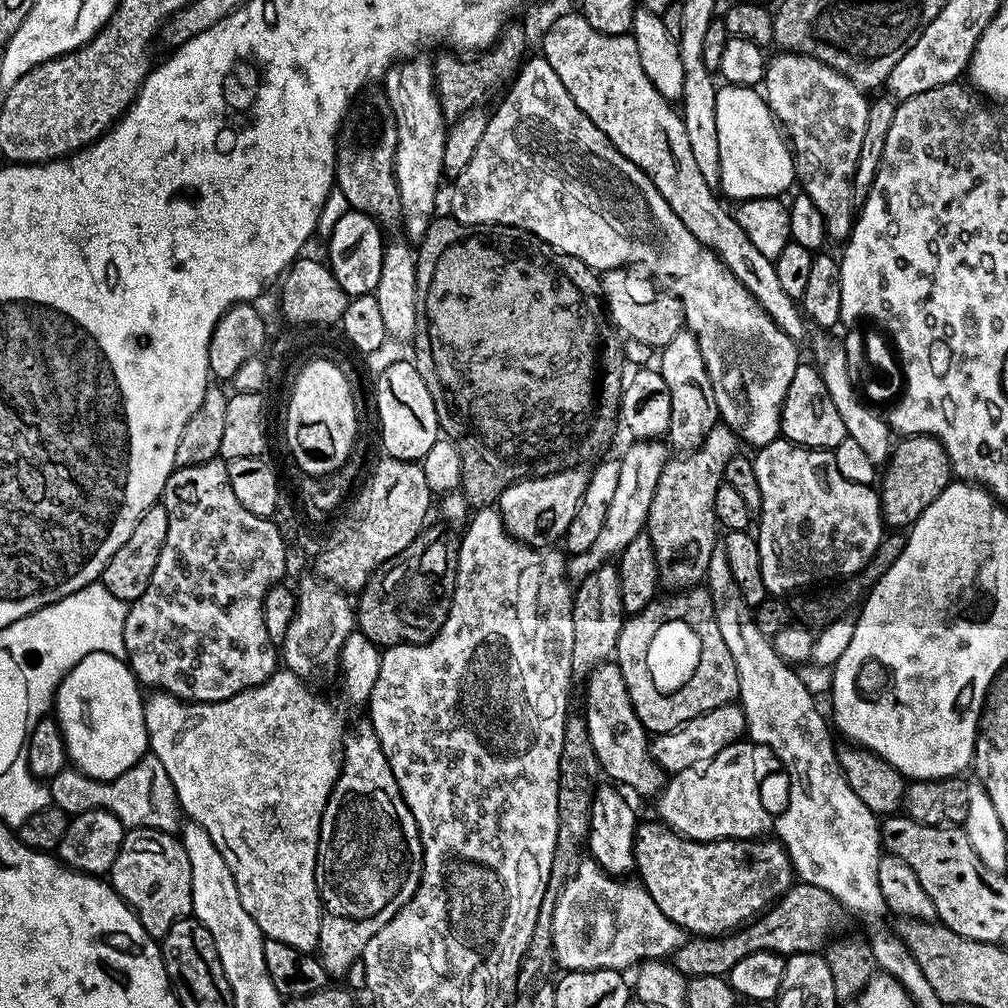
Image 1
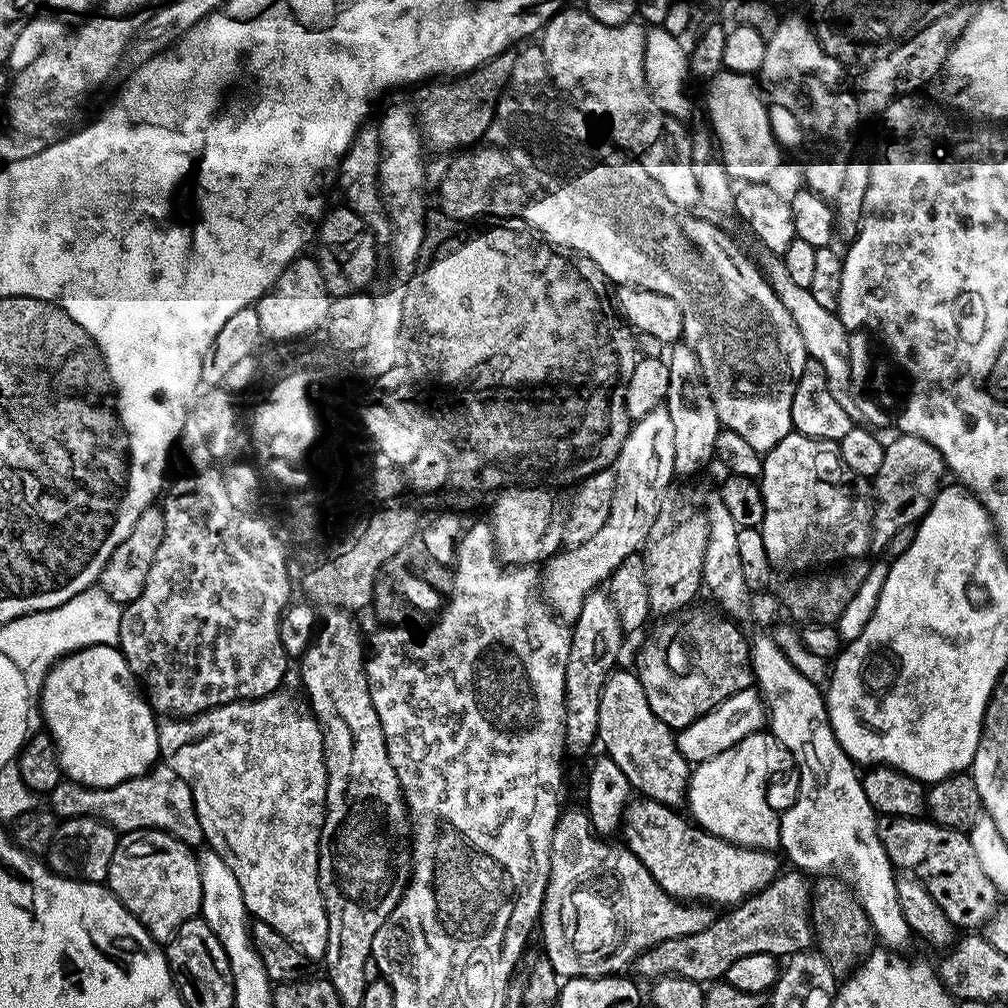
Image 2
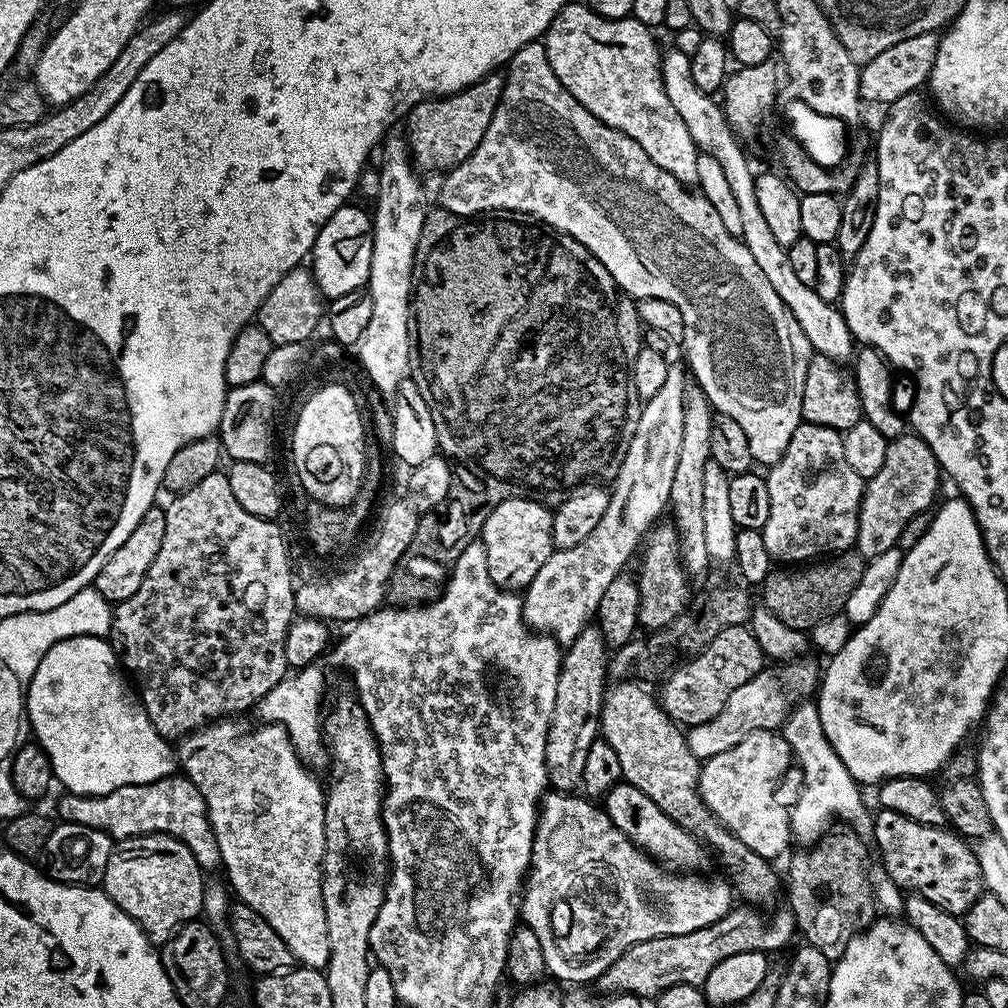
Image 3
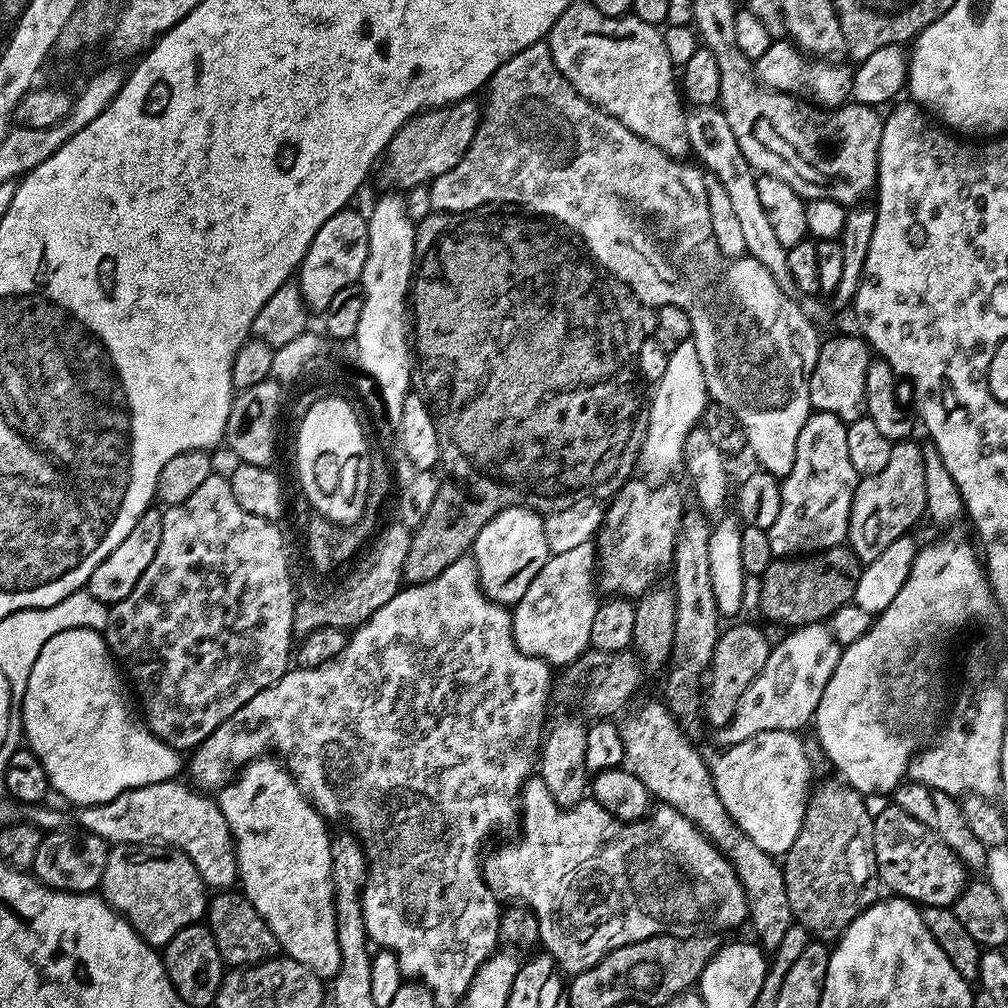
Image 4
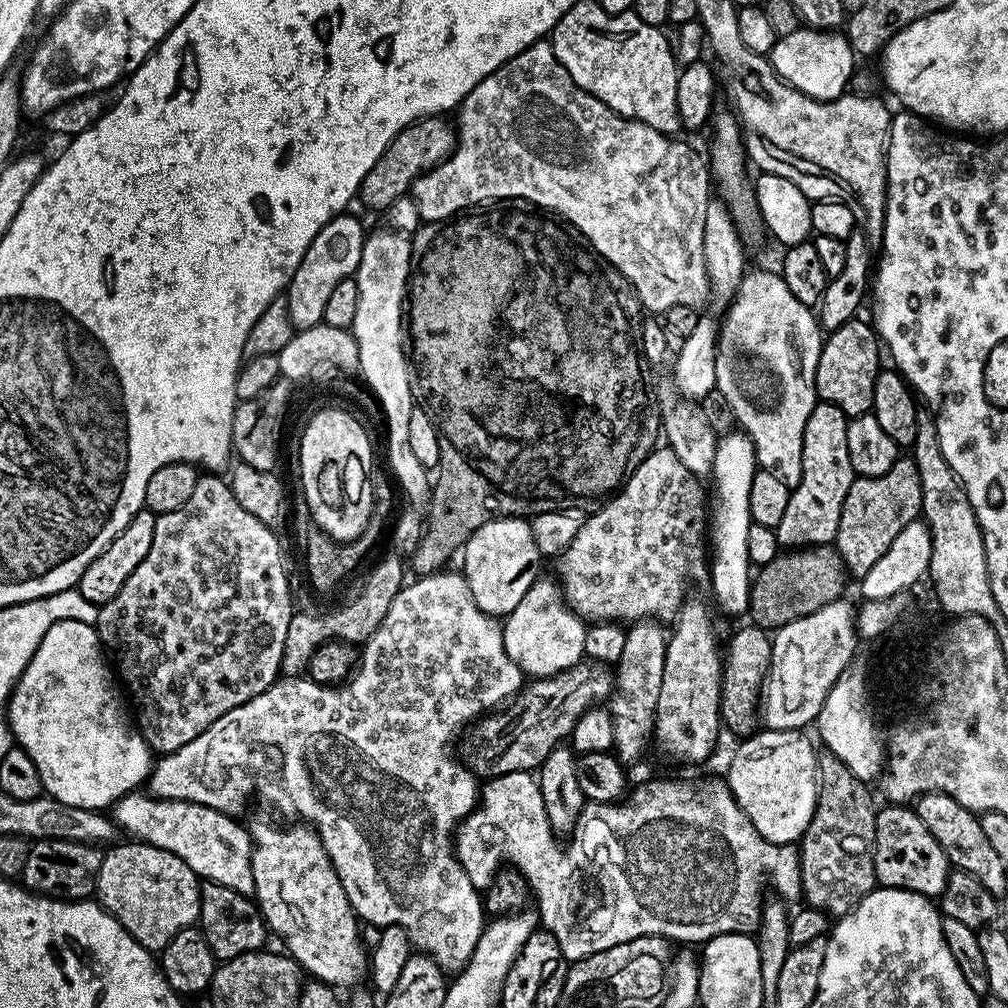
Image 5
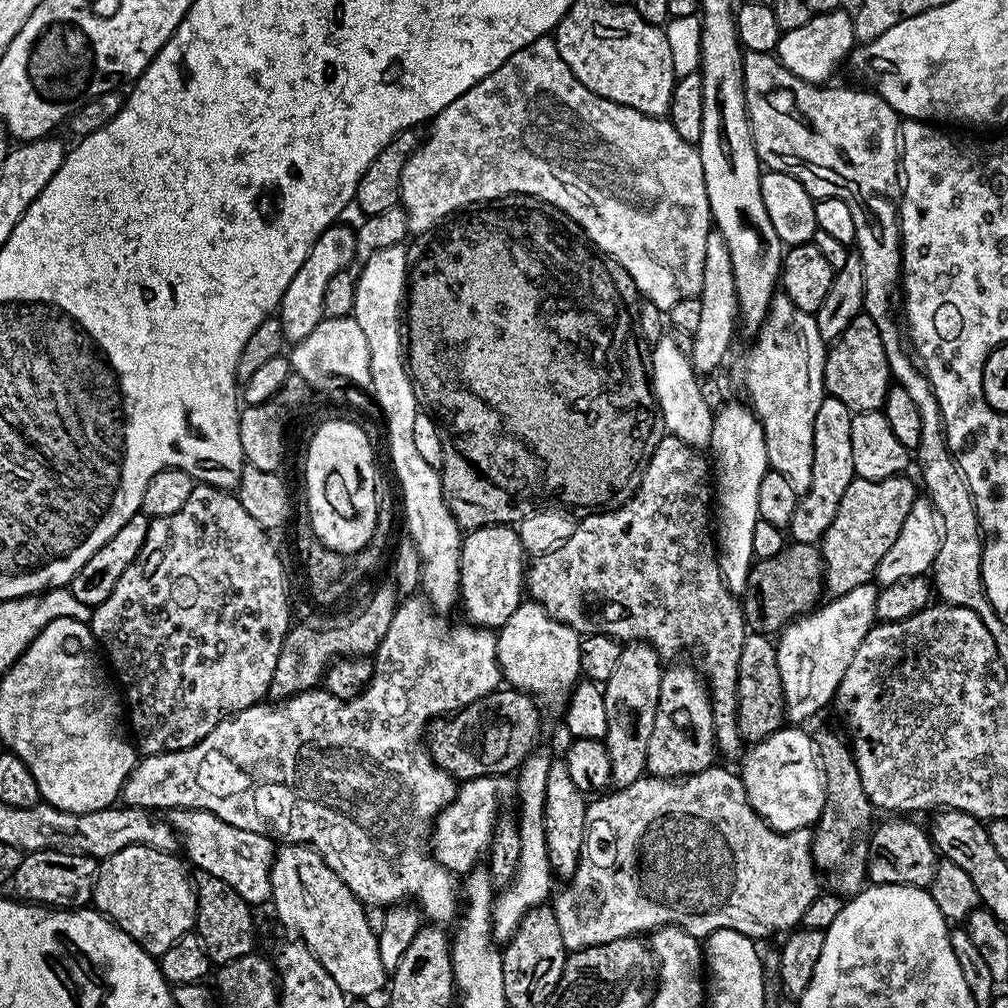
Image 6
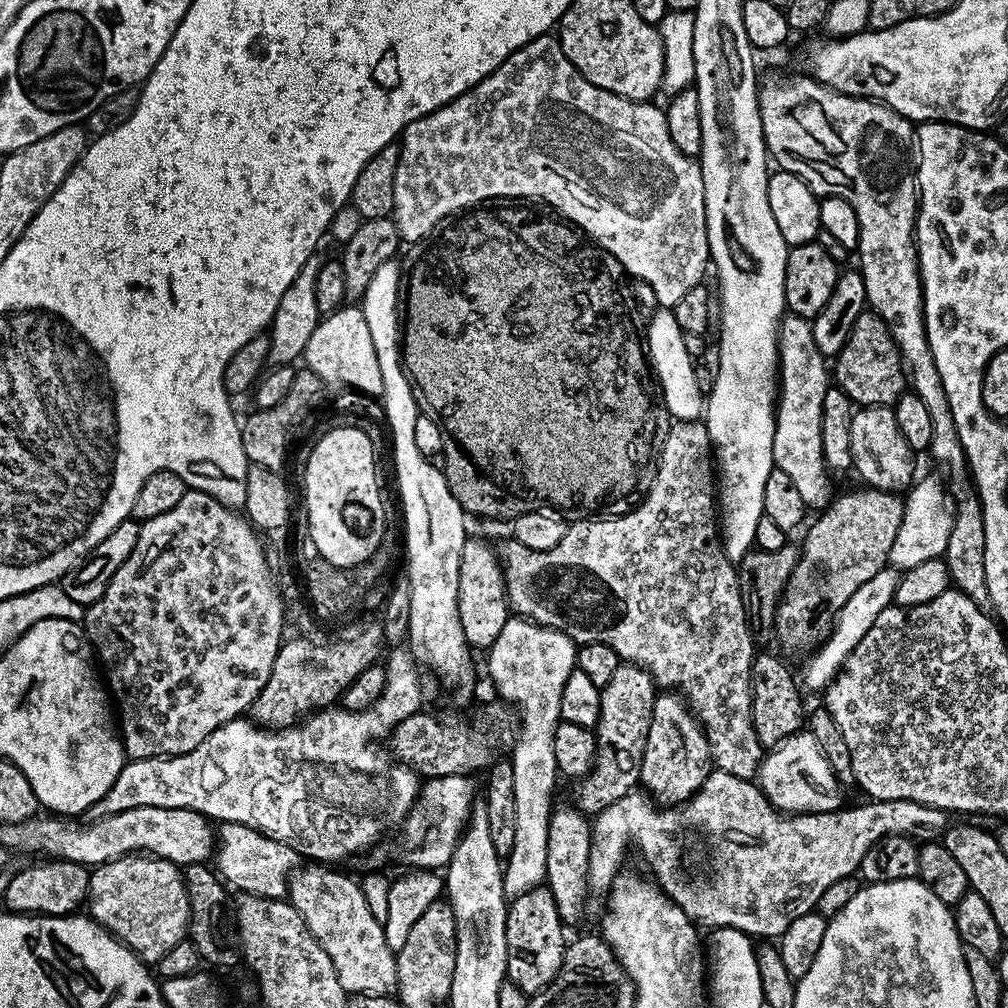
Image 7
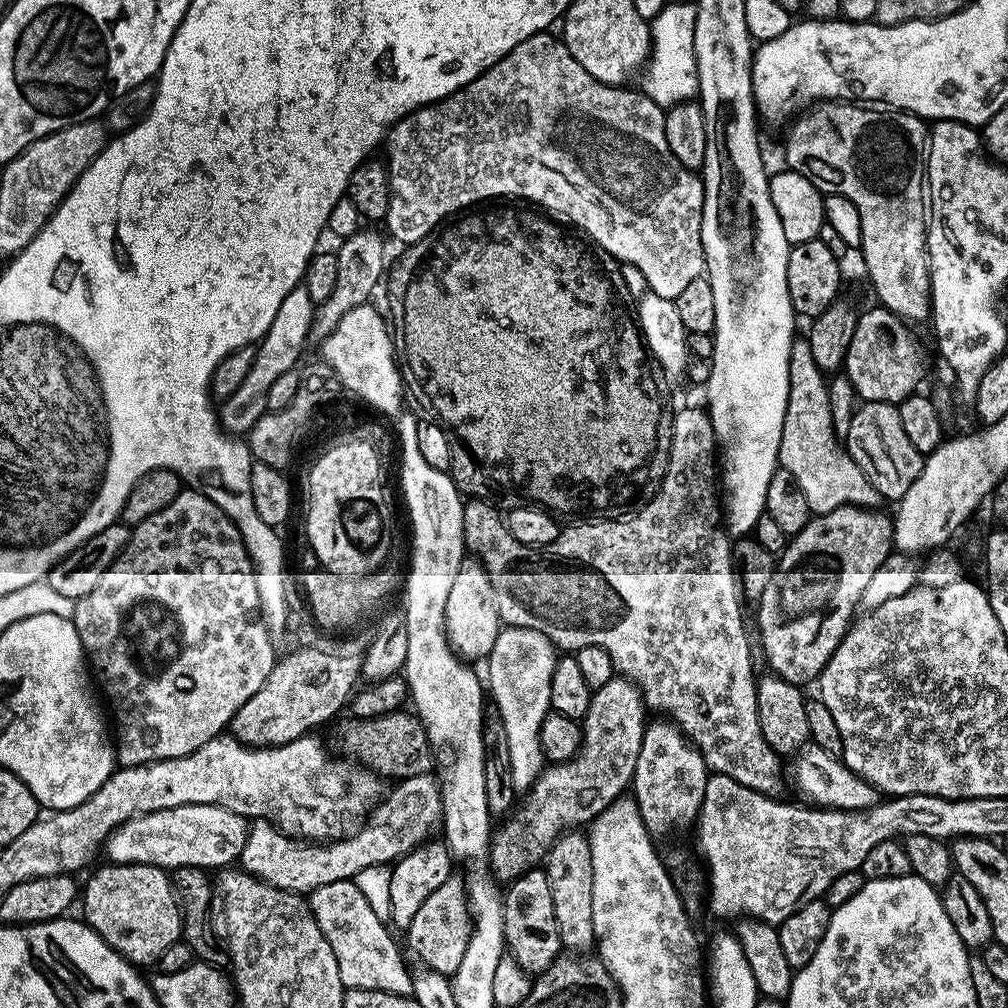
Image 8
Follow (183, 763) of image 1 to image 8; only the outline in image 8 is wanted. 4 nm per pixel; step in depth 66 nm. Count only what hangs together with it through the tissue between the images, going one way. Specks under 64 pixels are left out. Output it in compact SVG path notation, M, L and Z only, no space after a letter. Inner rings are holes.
M352 880L318 886L310 893L310 907L326 942L330 942L330 950L334 950L334 958L338 958L338 974L345 989L365 988L395 996L412 996L412 972L404 965L405 953L402 948L400 953L389 925L378 920Z

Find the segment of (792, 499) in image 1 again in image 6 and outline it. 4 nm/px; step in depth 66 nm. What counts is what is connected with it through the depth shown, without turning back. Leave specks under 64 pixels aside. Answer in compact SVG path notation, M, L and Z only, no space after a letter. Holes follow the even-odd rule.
M825 395L822 406L818 406L818 414L814 414L814 470L810 478L812 488L805 496L797 499L796 509L786 529L787 535L797 544L816 544L824 539L830 522L834 522L836 517L838 502L842 502L842 494L846 494L846 486L850 486L856 476L850 446L853 415L843 402L829 395Z

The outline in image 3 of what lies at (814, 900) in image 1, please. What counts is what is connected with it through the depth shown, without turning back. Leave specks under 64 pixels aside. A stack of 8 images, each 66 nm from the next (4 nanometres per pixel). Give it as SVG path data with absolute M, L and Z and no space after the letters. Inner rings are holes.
M734 906L718 922L702 930L690 930L690 934L674 934L662 938L650 938L646 942L632 944L606 971L594 981L604 994L631 994L641 998L655 998L675 984L702 986L710 978L710 970L724 958L747 952L773 954L784 948L797 935L796 919L786 906L769 916L759 907Z

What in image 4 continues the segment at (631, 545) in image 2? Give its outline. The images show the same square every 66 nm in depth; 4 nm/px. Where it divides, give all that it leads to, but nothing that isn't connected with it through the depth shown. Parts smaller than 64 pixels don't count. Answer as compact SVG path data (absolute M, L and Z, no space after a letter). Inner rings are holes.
M691 339L682 340L668 353L666 374L655 381L656 393L652 396L652 405L646 408L644 440L638 453L639 463L644 463L648 472L664 472L681 463L684 453L684 439L688 437L701 419L710 397L704 381L704 371L698 362L696 348ZM589 542L578 546L575 550L566 550L566 554L549 555L546 566L534 574L534 582L530 582L526 594L514 605L512 612L512 633L514 642L527 656L537 656L545 660L549 666L567 666L573 664L591 645L591 627L594 623L594 614L598 597L592 593L594 588L594 569L598 564L598 548L595 543Z

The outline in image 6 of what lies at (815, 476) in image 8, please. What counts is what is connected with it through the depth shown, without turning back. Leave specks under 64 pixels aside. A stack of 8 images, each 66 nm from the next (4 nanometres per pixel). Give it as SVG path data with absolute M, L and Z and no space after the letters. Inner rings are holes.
M783 294L772 297L768 317L755 333L756 345L744 356L744 388L748 391L747 403L760 421L766 438L766 458L771 471L782 474L797 497L811 490L810 478L814 470L814 414L822 406L824 397L824 358L826 341L818 334L816 317L813 313L798 310L794 302Z

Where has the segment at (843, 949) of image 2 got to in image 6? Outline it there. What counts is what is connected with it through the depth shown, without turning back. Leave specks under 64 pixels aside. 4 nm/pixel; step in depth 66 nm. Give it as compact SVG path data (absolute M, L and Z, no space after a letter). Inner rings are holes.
M828 728L815 733L814 739L816 754L820 757L820 768L824 771L826 802L820 819L814 825L812 854L823 867L824 864L828 867L827 887L829 884L833 893L851 898L866 884L868 842L865 836L873 823L874 809L862 786L862 774L858 774L856 755L852 753L849 743L845 743Z

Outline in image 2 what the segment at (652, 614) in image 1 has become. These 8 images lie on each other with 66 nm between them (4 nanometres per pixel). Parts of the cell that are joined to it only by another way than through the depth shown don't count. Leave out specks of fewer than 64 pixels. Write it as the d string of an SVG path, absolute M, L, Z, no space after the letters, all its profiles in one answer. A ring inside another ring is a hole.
M692 610L687 615L688 628L696 628L696 644L700 644L700 656L696 656L696 668L692 668L684 680L672 680L672 676L664 676L664 668L660 668L660 651L665 641L656 634L652 634L641 646L640 657L634 665L650 708L658 719L673 730L690 726L690 722L702 718L726 698L754 684L750 644L746 636L744 640L743 634L735 628L737 625L711 620L704 612Z

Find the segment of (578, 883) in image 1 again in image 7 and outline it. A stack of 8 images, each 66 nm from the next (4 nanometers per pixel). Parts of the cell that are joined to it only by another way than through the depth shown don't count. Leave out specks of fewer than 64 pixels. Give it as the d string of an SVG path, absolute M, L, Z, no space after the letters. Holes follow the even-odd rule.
M719 770L709 772L704 785L687 802L679 806L660 807L651 796L645 794L643 791L633 790L625 794L618 802L606 806L606 810L595 813L592 820L592 849L590 850L588 887L593 893L607 893L608 889L612 887L612 883L616 880L618 873L621 871L620 863L624 860L624 851L631 846L633 840L636 843L637 850L644 855L645 862L652 867L653 873L651 872L651 875L654 877L656 883L691 918L693 924L697 926L703 926L705 924L708 930L737 928L746 933L747 936L753 938L759 938L759 936L779 938L786 930L786 926L790 926L790 922L794 922L794 918L802 918L802 914L815 909L818 898L822 898L822 893L833 882L838 882L842 878L853 875L859 869L862 858L866 858L866 850L870 850L870 846L874 846L874 842L878 842L884 836L891 835L911 836L917 842L936 842L943 837L944 833L950 827L949 813L945 812L942 808L926 806L925 804L910 802L909 800L872 800L871 802L864 803L868 804L860 804L857 808L847 808L847 806L844 806L835 812L785 814L767 800L763 792L760 791L759 787L752 780L734 778L734 774L726 774ZM437 776L429 779L420 789L412 809L405 816L400 837L396 840L392 852L416 870L440 870L452 860L460 834L464 831L474 801L468 793L469 777Z

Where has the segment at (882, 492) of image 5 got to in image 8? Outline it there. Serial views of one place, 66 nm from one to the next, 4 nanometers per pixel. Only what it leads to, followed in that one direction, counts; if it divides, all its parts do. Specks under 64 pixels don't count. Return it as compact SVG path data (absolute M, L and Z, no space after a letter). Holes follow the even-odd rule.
M847 504L821 516L813 515L808 525L797 536L791 537L787 548L779 553L770 582L756 604L758 641L764 647L769 669L797 686L819 679L857 615L863 590L893 551L892 516L884 510L856 508Z

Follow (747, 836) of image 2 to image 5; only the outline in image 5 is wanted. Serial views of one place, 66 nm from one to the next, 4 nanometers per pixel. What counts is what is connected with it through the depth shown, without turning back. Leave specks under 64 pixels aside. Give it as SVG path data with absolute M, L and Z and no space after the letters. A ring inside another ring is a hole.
M760 730L747 737L744 744L732 756L728 764L726 783L734 794L738 806L750 818L754 830L775 844L795 845L804 831L810 826L810 818L814 818L816 809L816 793L818 791L818 773L816 771L817 749L812 749L810 741L804 737L803 731L774 732Z

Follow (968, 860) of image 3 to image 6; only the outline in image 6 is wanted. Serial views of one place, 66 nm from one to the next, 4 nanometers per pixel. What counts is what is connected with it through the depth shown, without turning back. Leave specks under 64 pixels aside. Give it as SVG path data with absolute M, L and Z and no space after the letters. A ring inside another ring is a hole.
M884 818L880 825L877 823L867 837L868 842L868 874L867 879L872 884L886 886L914 886L928 888L931 885L938 853L932 837L915 824L912 818Z

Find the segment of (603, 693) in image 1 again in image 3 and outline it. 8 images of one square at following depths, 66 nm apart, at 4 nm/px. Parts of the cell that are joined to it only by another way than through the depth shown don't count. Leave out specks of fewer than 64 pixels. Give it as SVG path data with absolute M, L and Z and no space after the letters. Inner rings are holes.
M634 680L619 681L612 687L605 693L603 709L600 711L600 731L601 737L614 747L625 783L637 786L638 790L642 790L676 825L682 826L693 837L718 854L723 868L728 872L727 877L737 897L739 899L741 897L743 903L759 908L771 907L770 904L775 900L779 888L781 891L781 877L779 880L771 861L750 850L706 806L699 790L702 762L690 750L687 735L681 725L666 715L655 695L653 693L651 695L647 691L649 689L641 683Z

